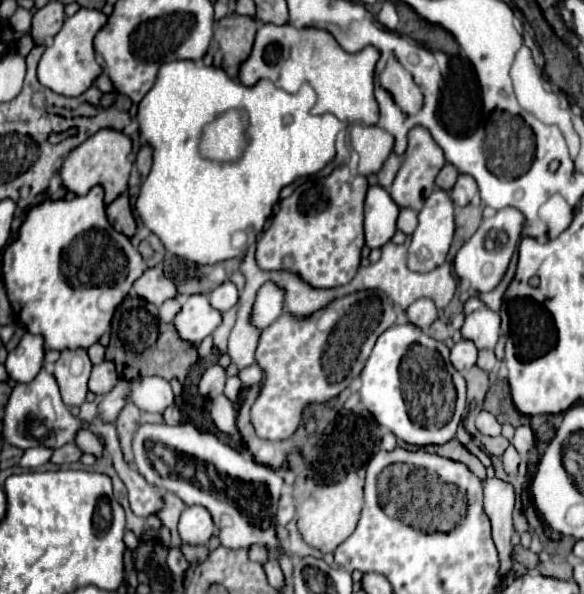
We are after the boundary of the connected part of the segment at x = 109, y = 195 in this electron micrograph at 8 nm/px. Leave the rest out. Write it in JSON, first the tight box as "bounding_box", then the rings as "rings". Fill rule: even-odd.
{"bounding_box":[59,128,133,204],"rings":[[[103,128],[97,134],[93,134],[91,138],[87,138],[87,142],[83,142],[83,146],[77,146],[71,154],[67,154],[67,158],[59,170],[59,176],[65,184],[65,188],[69,188],[71,192],[75,192],[79,196],[87,194],[97,184],[103,186],[105,204],[111,204],[129,186],[129,174],[131,174],[131,166],[133,166],[129,160],[131,150],[133,150],[133,144],[127,134],[123,134],[121,130]]]}

